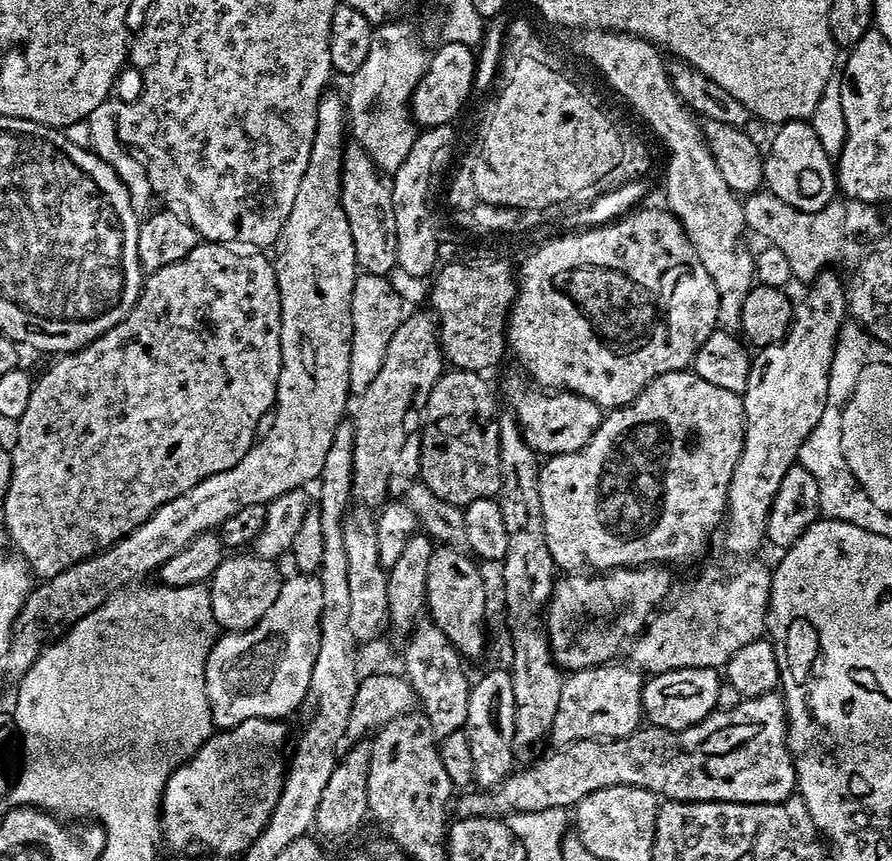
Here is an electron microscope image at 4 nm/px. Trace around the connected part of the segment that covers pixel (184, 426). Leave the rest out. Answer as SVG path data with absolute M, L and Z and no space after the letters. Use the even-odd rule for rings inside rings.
M202 242L186 258L178 262L170 262L170 266L162 266L162 270L147 273L144 287L140 290L138 302L106 334L99 336L77 352L61 355L44 373L35 377L30 406L26 406L26 414L15 421L16 445L11 445L12 477L6 490L6 498L2 502L4 508L3 531L8 533L11 547L28 559L28 565L41 581L62 574L62 570L70 570L83 560L89 560L111 548L142 522L146 522L166 502L186 494L198 482L210 478L210 474L218 474L222 470L230 470L256 443L258 422L262 414L273 411L276 402L278 374L282 366L282 346L280 345L280 291L276 281L276 265L264 254L243 256L243 251L227 244Z

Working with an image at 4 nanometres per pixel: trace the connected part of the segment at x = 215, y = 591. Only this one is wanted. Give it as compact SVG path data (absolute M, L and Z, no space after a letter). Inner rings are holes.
M232 554L225 557L208 582L211 609L221 629L243 632L253 628L262 615L266 614L281 593L284 581L276 565L273 559L264 559L255 554Z

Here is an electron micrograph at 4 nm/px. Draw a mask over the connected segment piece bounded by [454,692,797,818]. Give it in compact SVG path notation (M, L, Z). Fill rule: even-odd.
M767 692L761 696L755 696L749 700L741 699L738 706L733 708L722 708L711 712L705 720L698 722L689 728L683 728L675 732L669 728L654 728L651 726L641 726L636 729L634 734L630 734L626 738L618 738L617 740L579 740L573 744L567 744L565 748L556 748L552 750L549 756L542 760L536 760L529 768L513 771L511 776L507 776L501 784L495 788L487 790L468 790L463 793L464 796L455 801L454 812L457 817L465 816L494 816L497 818L507 818L514 812L537 812L538 810L550 810L551 808L567 808L571 809L582 798L586 798L586 794L594 794L594 790L602 790L606 786L638 786L650 790L657 798L664 800L721 800L722 802L738 802L739 804L773 804L774 802L782 802L787 796L793 795L797 791L796 786L796 762L792 759L791 752L788 751L788 712L784 708L783 695L776 692Z

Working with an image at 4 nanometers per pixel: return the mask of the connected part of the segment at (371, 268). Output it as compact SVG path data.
M358 142L349 143L344 149L343 172L340 175L340 197L347 222L350 225L351 238L354 241L357 267L371 276L391 275L393 269L397 267L398 246L391 181L381 174L375 160Z

